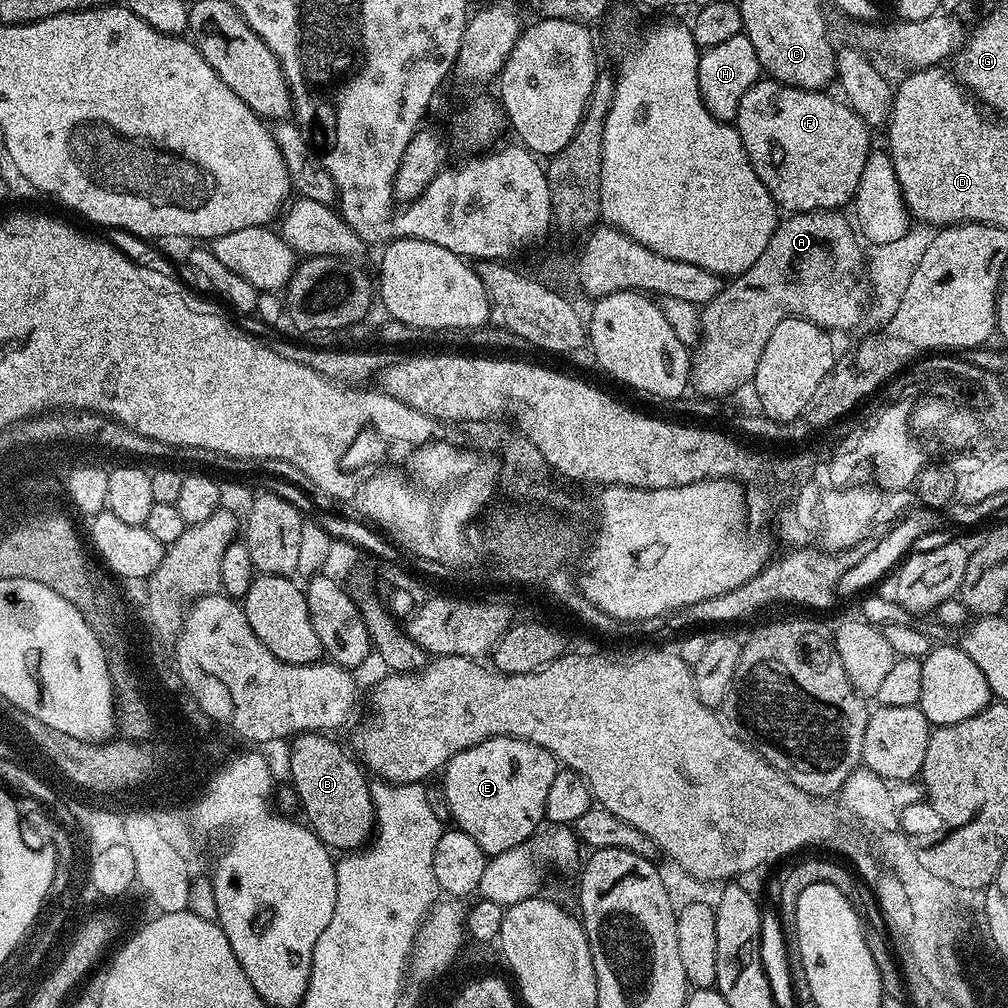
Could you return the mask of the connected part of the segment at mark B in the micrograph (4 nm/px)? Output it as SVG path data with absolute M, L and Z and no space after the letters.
M304 732L293 737L290 752L290 774L294 788L306 812L305 819L317 837L331 849L349 852L362 848L375 831L376 811L373 808L371 781L359 761L325 733Z

